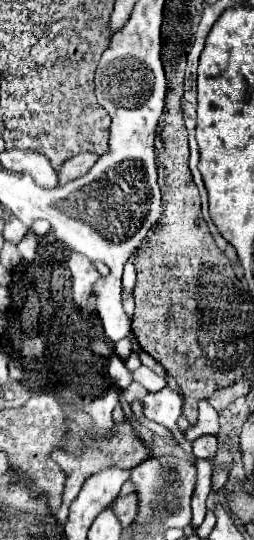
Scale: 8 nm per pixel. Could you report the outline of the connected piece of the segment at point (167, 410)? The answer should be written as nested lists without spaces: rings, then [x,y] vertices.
[[[163,388],[159,392],[149,392],[141,404],[143,404],[143,416],[171,430],[177,444],[183,448],[185,454],[192,455],[191,442],[187,442],[185,434],[177,426],[177,418],[181,416],[183,396],[171,388]]]

